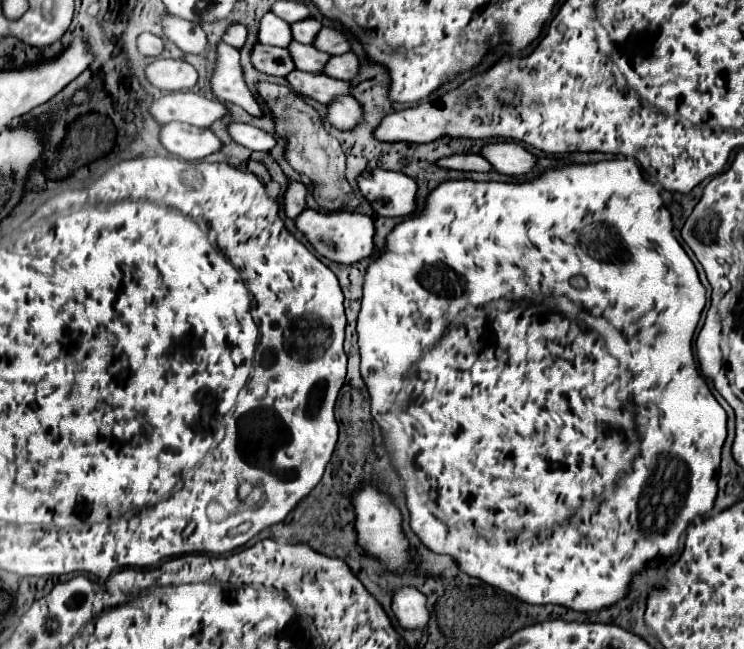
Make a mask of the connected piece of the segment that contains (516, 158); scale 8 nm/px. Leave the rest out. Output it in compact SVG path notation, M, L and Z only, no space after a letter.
M487 143L483 145L479 155L493 163L493 169L503 175L525 175L535 167L535 157L519 143Z

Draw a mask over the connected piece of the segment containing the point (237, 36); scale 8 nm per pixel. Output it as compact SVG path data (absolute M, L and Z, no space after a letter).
M231 23L229 27L227 27L227 31L223 33L223 41L227 41L231 47L235 47L235 49L239 49L243 43L245 43L245 37L247 37L247 31L243 29L243 25L239 25L239 23Z

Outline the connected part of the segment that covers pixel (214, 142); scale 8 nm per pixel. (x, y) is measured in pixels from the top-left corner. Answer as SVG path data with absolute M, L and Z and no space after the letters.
M165 123L159 129L161 145L175 157L185 161L197 161L213 151L219 151L219 139L209 131L185 123Z

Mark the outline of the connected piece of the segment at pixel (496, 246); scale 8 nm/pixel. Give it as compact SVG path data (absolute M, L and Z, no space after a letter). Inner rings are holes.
M619 157L619 159L607 159L599 163L589 163L589 165L565 165L559 169L547 169L539 177L531 181L521 181L521 183L501 183L501 181L479 183L479 181L465 179L465 181L445 181L437 185L425 197L425 205L419 213L411 215L409 219L393 227L393 231L387 235L383 253L367 267L361 311L357 317L357 341L359 341L359 355L361 355L359 369L361 369L361 377L369 393L371 415L377 424L381 425L387 451L391 453L391 463L395 465L397 473L401 475L405 483L403 491L405 491L407 509L409 509L409 525L413 533L421 539L421 543L437 555L453 557L457 567L465 575L473 579L481 579L483 583L495 589L501 589L513 595L515 599L531 603L531 605L551 603L551 605L561 605L573 611L591 613L591 611L611 607L613 603L619 603L621 599L625 599L633 577L653 567L651 561L669 559L677 551L679 537L683 535L691 519L711 511L715 497L717 497L717 471L719 471L721 447L727 439L727 411L719 405L719 401L709 391L709 385L705 383L705 377L699 373L695 357L693 357L693 335L695 335L701 311L705 307L705 301L707 301L705 287L699 281L695 263L691 261L691 257L685 253L685 249L673 235L673 221L671 221L669 209L663 205L657 189L649 181L643 179L633 159ZM597 221L617 227L617 233L623 241L621 259L617 259L617 265L613 265L611 261L593 259L579 247L579 231L585 225L591 225ZM539 255L545 255L541 273L539 273ZM575 275L583 275L587 279L587 287L585 289L567 287L565 293L569 295L569 299L573 299L575 303L581 303L591 313L599 313L601 317L609 319L617 329L625 333L631 345L631 355L633 355L633 361L629 365L631 375L633 375L631 397L635 403L637 419L633 419L633 403L619 401L619 381L615 377L619 365L617 365L617 359L605 351L601 337L595 331L585 331L577 327L575 323L571 323L569 319L561 317L557 309L543 311L539 307L541 301L549 303L553 297L549 295L541 299L541 289L547 289L549 293L549 283L553 285L555 281L569 281ZM499 297L505 297L509 301L517 299L517 301L513 301L515 305L507 311L493 309L487 315L467 315L463 325L449 327L459 317L459 311L469 309L469 305L479 307L487 299L497 301ZM413 363L417 365L417 377L415 377L415 387L411 389L411 395L407 395L403 377ZM390 410L392 410L392 415L396 416L396 422L401 422L401 429L389 429L389 423L383 422L382 416ZM637 433L641 439L639 457L633 463L633 471L625 475L623 453L627 445L631 443L637 445Z

